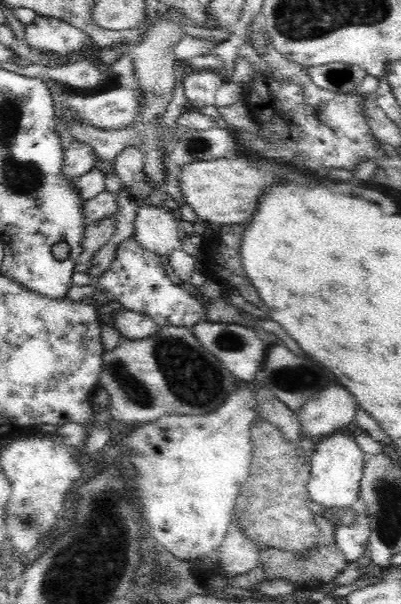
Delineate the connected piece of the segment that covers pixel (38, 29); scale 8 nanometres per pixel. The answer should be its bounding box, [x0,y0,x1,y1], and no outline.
[24,16,89,55]

